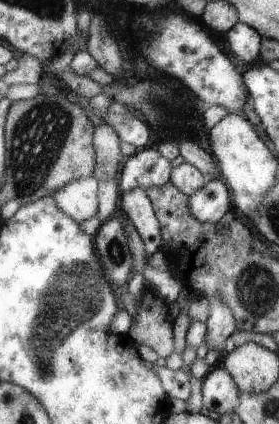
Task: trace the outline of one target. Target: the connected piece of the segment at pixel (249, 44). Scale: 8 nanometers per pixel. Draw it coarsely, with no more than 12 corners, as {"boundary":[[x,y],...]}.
{"boundary":[[238,22],[225,38],[242,69],[260,58],[262,36]]}

